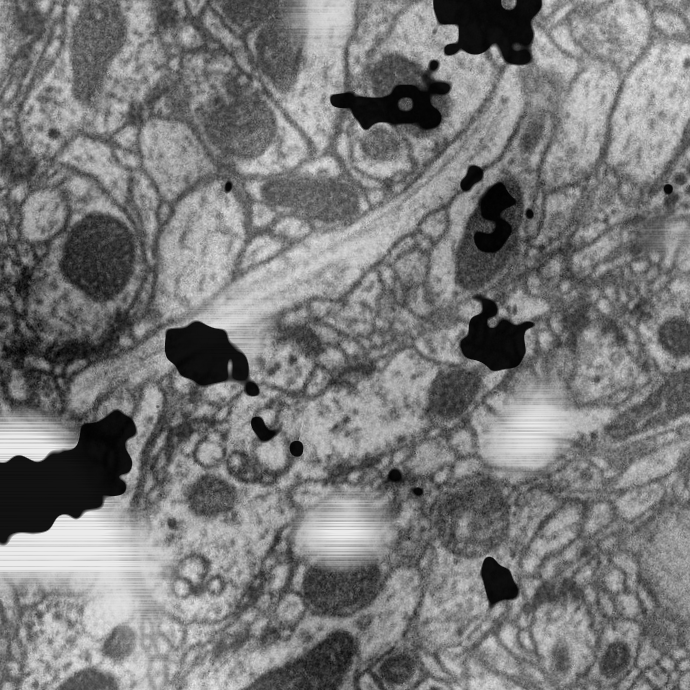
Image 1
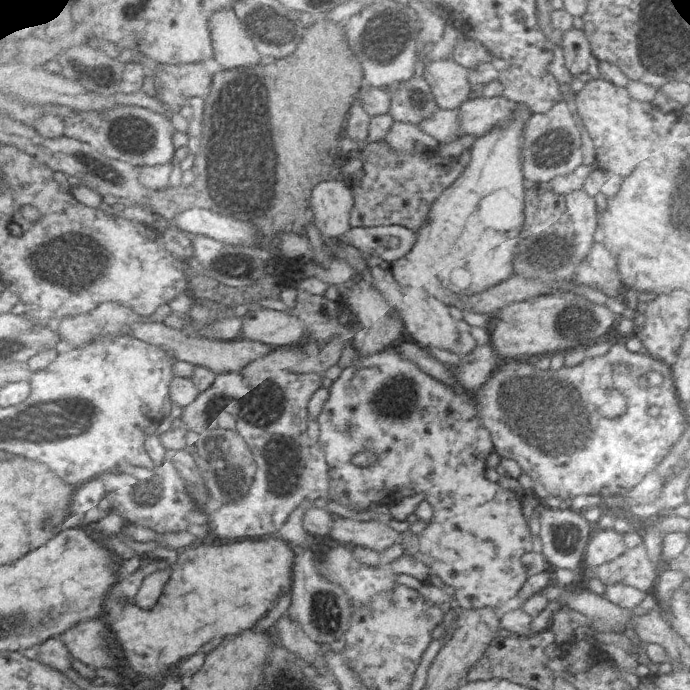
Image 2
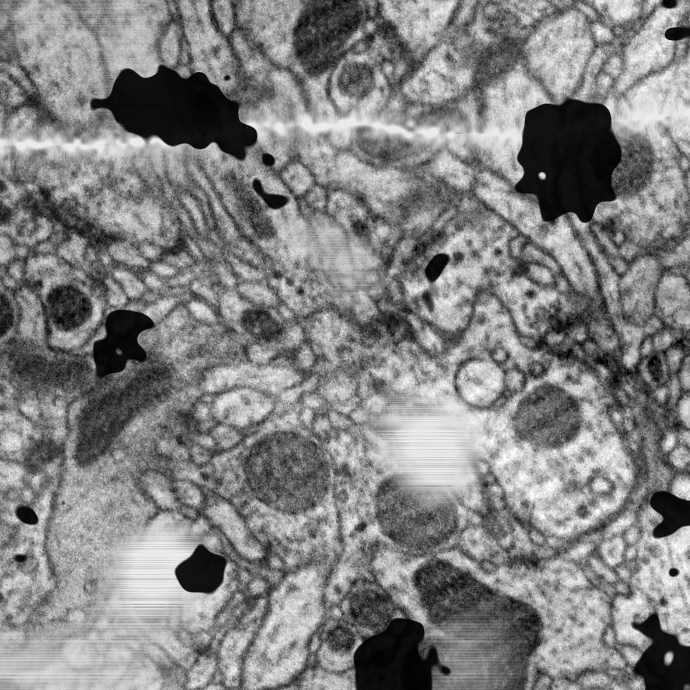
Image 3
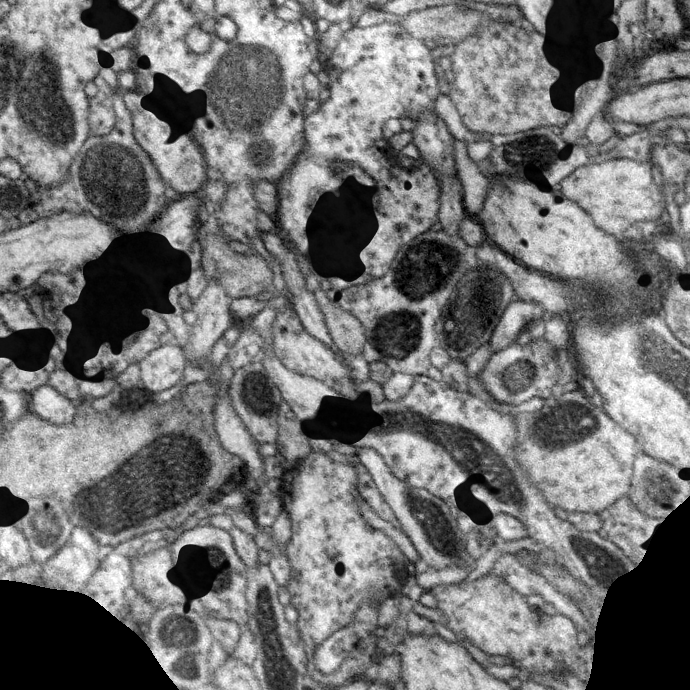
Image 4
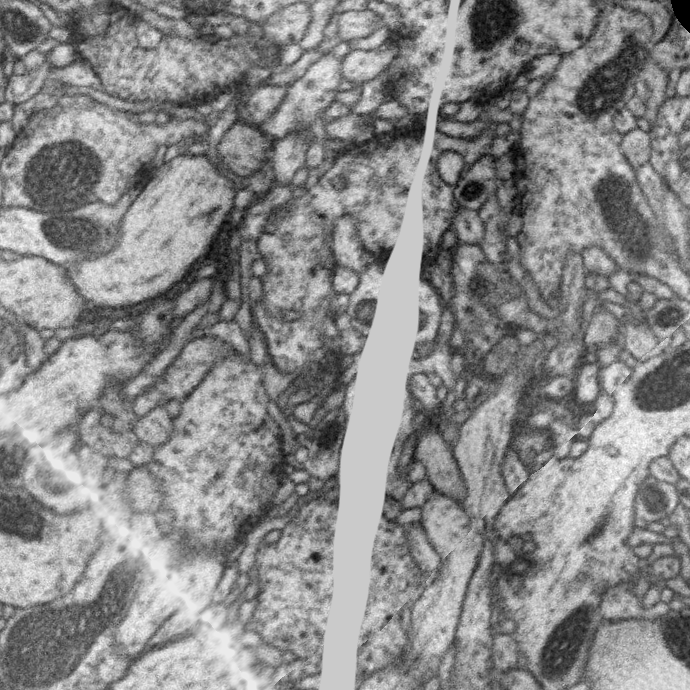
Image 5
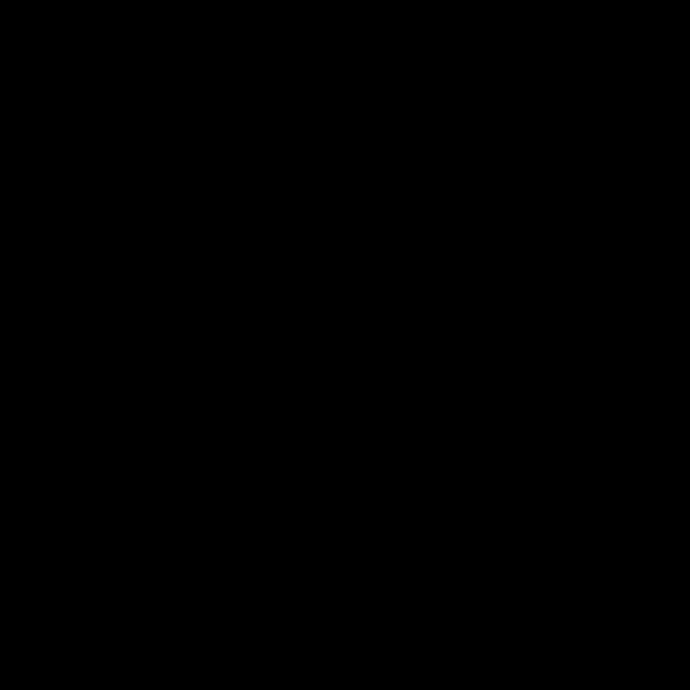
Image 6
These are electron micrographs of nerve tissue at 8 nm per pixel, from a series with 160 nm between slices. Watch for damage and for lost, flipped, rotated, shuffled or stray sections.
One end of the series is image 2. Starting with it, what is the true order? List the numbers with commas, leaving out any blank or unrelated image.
2, 4, 3, 1, 5

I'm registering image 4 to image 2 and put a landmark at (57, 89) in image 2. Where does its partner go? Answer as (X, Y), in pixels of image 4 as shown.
(218, 657)

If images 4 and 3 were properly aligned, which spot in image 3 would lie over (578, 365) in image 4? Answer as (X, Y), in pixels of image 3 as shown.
(395, 19)

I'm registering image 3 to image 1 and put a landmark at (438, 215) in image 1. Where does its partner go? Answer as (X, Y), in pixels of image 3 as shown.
(284, 161)

